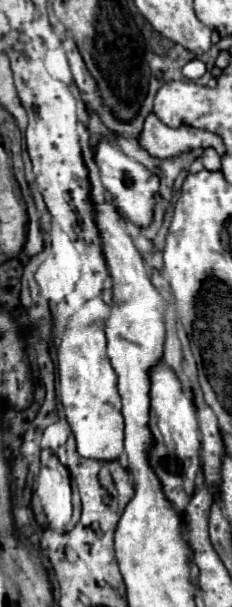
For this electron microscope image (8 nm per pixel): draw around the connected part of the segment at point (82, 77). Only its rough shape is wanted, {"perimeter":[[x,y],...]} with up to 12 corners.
{"perimeter":[[62,42],[72,76],[80,92],[96,92],[96,80],[88,72],[76,42]]}

